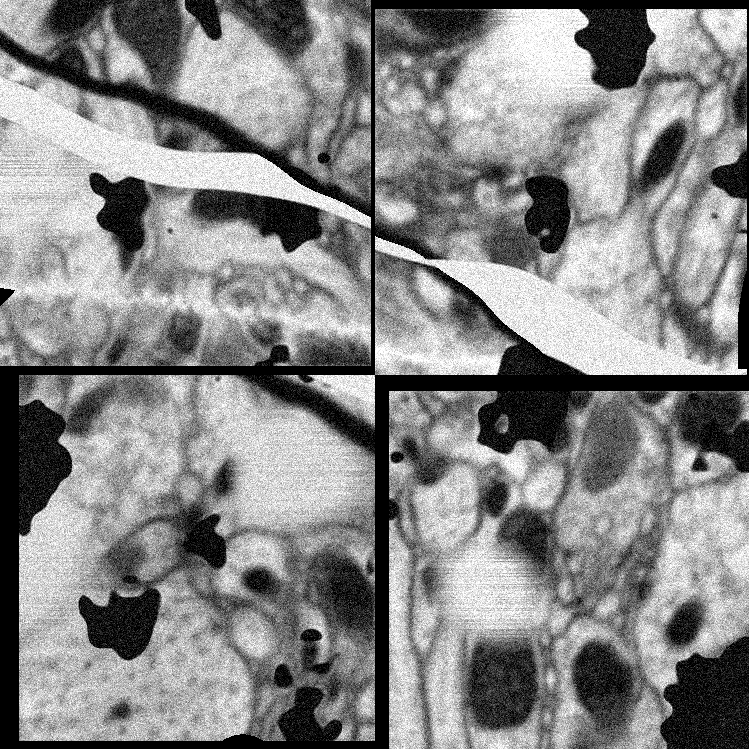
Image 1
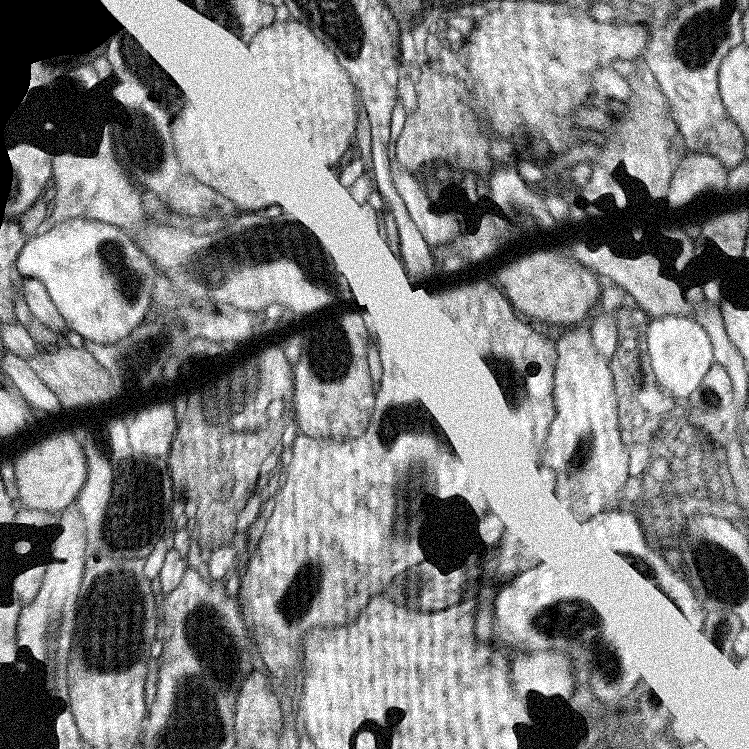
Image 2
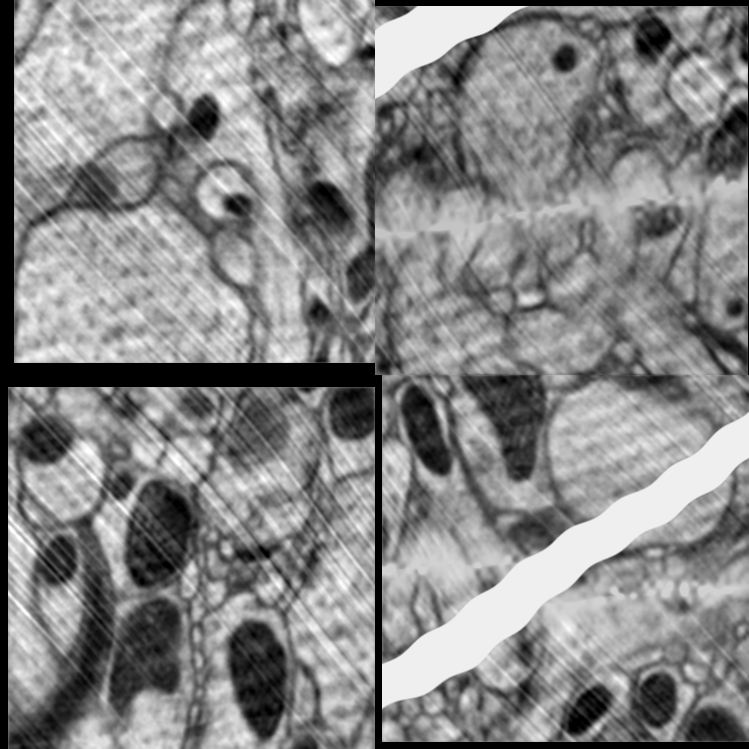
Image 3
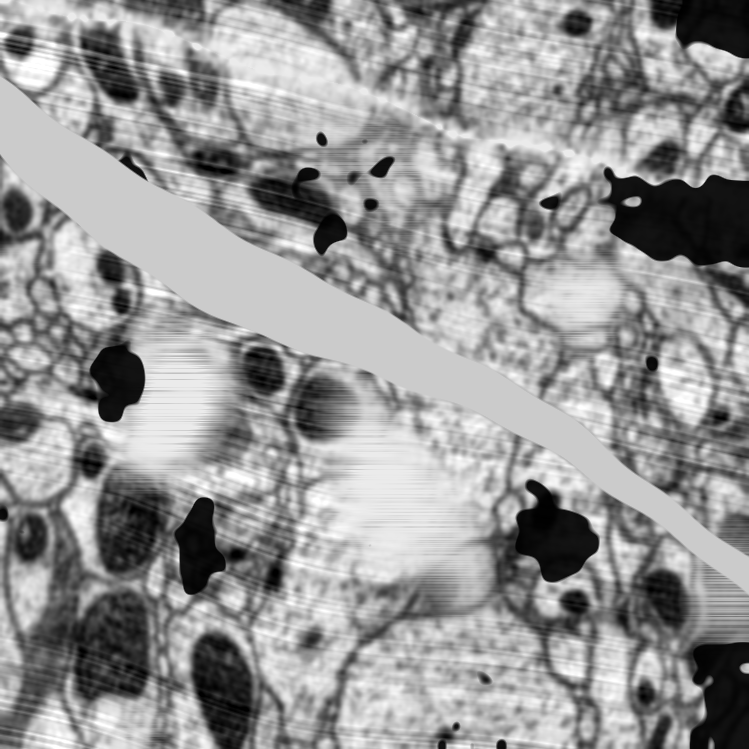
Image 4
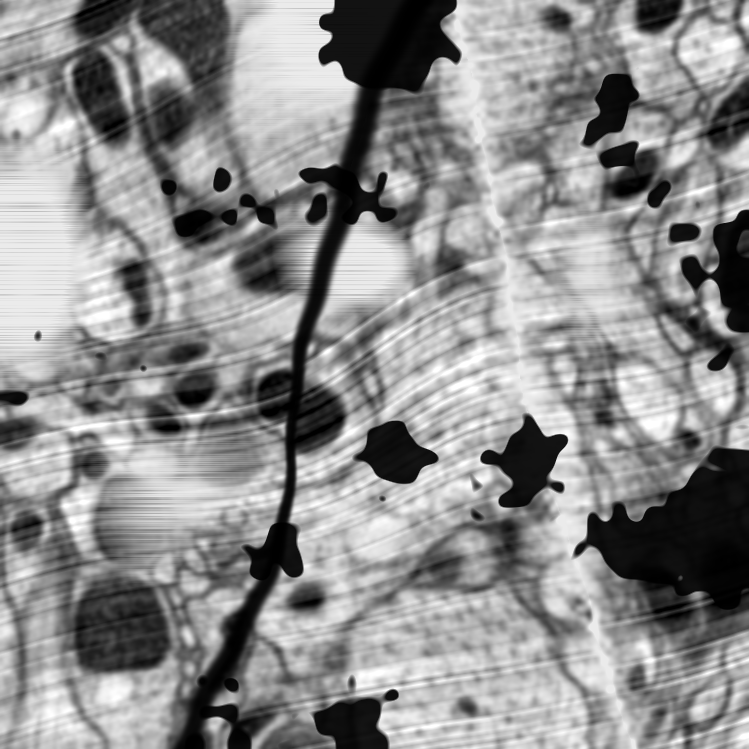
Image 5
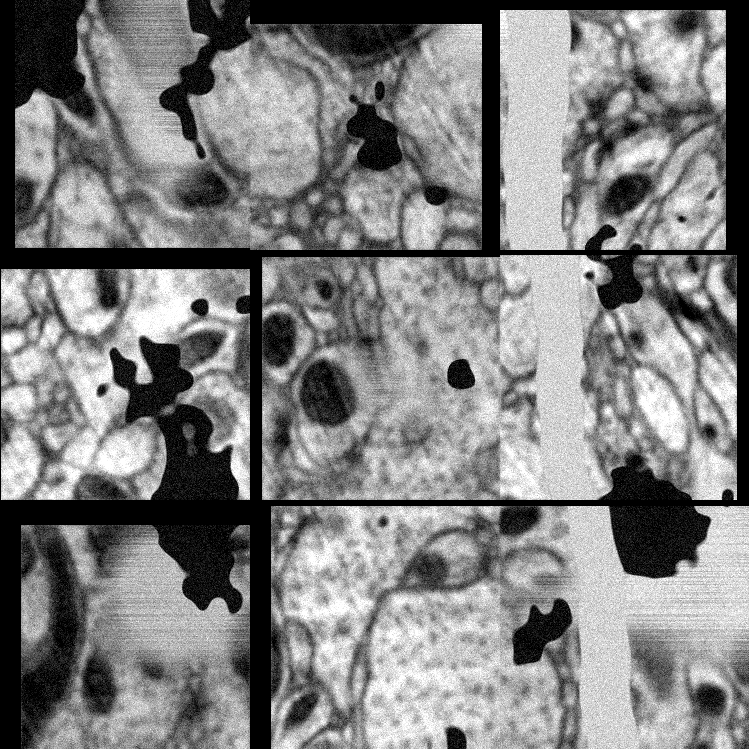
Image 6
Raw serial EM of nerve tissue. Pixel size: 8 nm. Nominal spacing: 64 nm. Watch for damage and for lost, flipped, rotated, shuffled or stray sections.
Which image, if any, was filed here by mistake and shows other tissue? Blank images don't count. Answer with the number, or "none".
none

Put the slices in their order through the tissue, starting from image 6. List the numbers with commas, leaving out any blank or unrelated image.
6, 3, 4, 5, 1, 2

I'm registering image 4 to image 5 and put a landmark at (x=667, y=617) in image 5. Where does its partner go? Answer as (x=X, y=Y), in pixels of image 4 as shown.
(x=674, y=621)

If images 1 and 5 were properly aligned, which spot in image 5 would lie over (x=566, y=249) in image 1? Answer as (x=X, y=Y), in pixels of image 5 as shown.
(x=546, y=221)

